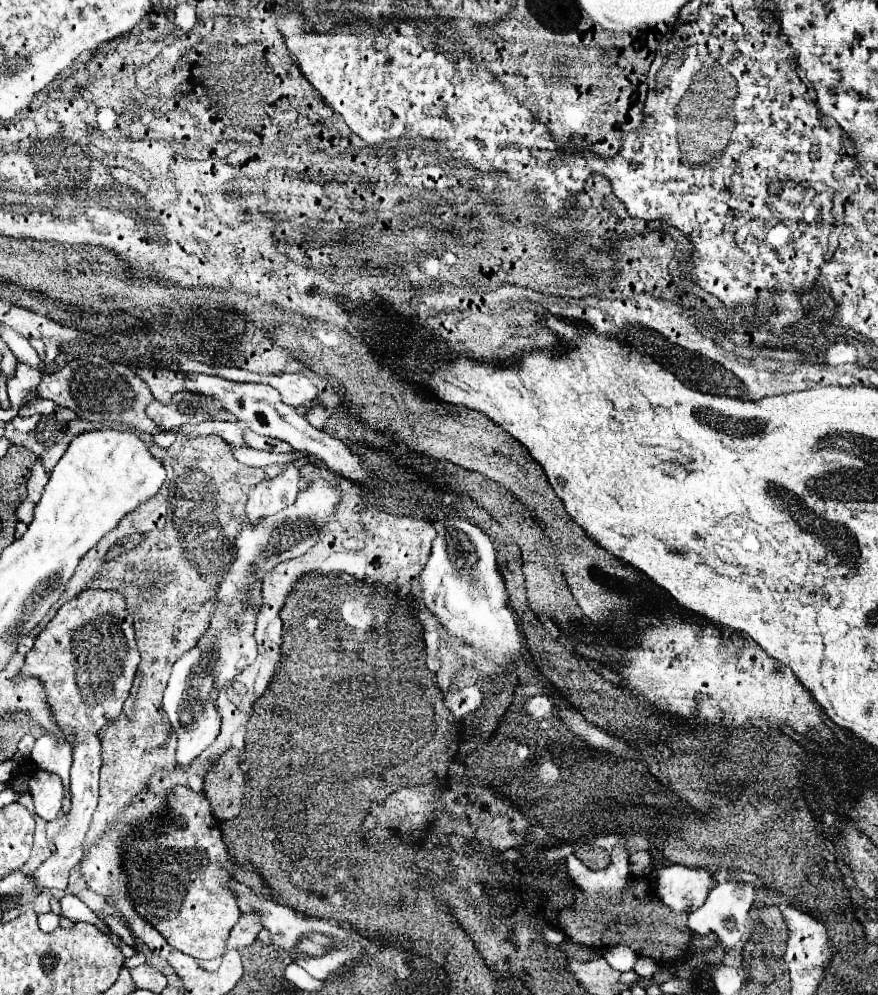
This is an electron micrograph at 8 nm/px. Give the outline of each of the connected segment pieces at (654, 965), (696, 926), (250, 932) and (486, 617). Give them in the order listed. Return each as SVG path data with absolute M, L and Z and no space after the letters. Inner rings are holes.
M640 956L633 970L642 978L651 978L659 970L659 965L654 958Z
M718 884L712 888L710 898L688 916L688 928L700 936L714 936L722 946L736 946L748 932L748 920L750 920L750 910L754 908L756 900L756 886L754 884ZM726 920L732 920L732 928L726 926Z
M242 914L242 918L238 920L238 924L232 928L232 934L230 934L226 950L230 950L230 948L238 950L238 948L250 946L254 942L254 938L258 936L260 930L262 930L262 926L260 926L260 920L256 916Z
M446 518L434 522L438 536L432 554L420 574L424 604L448 636L476 648L494 660L502 670L522 662L520 636L500 636L500 630L516 630L516 618L508 608L508 588L498 566L498 552L490 538L466 518Z

